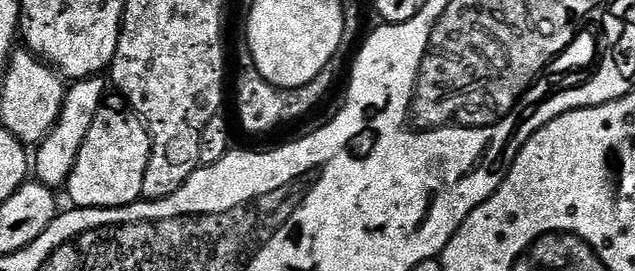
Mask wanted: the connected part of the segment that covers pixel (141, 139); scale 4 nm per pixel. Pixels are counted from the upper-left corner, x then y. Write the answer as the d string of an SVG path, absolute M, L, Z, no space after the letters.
M112 93L100 104L94 117L94 125L90 125L90 133L86 133L86 141L82 141L82 149L78 153L78 161L70 173L66 184L66 192L72 198L71 206L82 207L127 207L137 202L142 195L142 181L146 175L147 163L152 155L152 139L143 119L129 107L124 96Z

